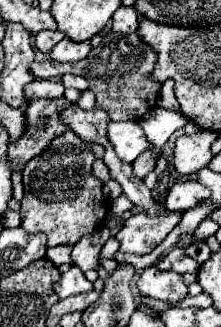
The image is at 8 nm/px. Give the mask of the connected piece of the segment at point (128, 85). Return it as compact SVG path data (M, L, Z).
M109 31L103 35L99 47L91 49L91 53L83 61L73 63L57 63L57 61L35 61L33 75L37 79L61 77L65 73L83 75L89 81L89 89L99 97L97 107L109 113L109 121L141 121L151 109L157 107L157 99L161 93L161 83L151 79L151 73L157 65L157 51L141 41L137 33L115 33Z

